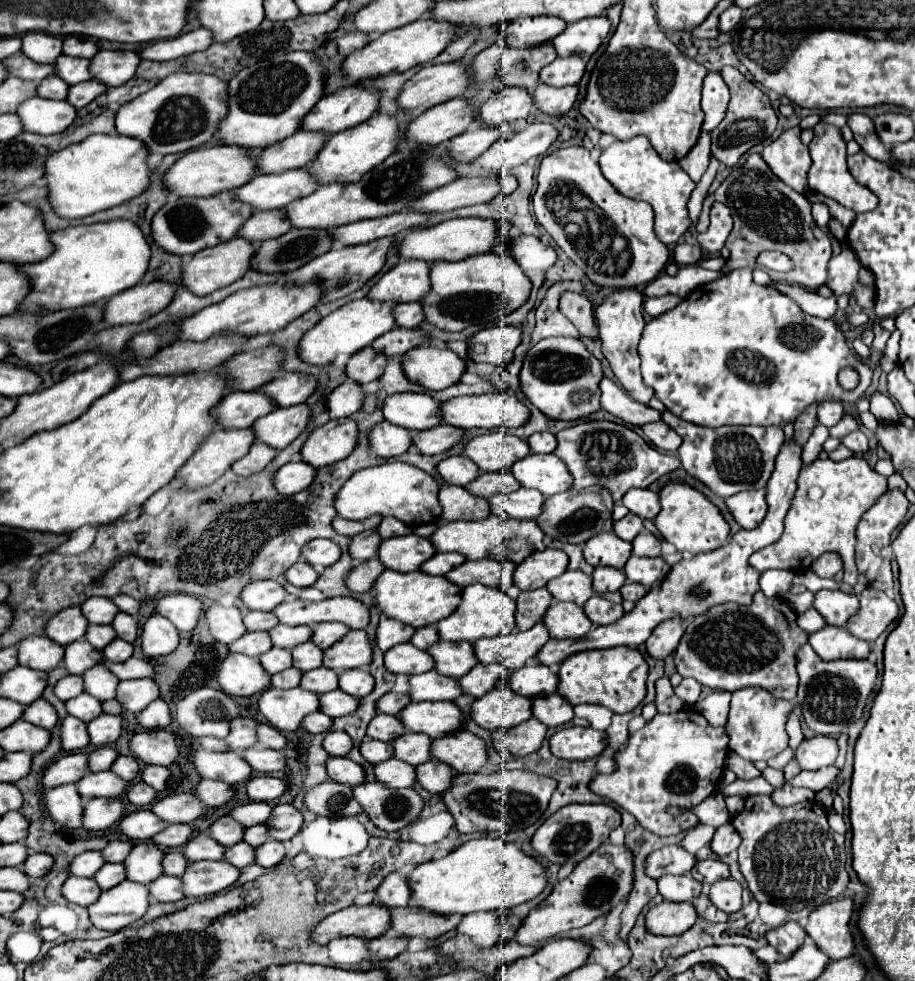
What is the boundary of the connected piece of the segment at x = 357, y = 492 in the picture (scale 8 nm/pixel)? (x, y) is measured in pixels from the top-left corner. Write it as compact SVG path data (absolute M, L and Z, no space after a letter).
M386 462L352 474L350 480L336 494L334 506L346 520L364 520L368 516L380 514L394 516L408 526L418 526L440 520L442 508L438 502L438 490L438 482L424 470L404 462Z

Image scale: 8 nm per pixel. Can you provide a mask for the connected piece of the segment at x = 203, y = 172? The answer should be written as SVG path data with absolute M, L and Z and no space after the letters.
M218 144L218 146L204 146L198 150L186 152L164 176L168 190L178 192L180 196L212 196L222 190L240 188L256 176L256 160L248 154L246 148L236 144Z

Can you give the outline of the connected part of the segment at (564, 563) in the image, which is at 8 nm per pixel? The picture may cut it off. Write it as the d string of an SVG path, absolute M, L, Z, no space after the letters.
M546 548L534 552L514 572L514 584L520 590L536 590L546 586L550 580L564 574L568 568L568 556L562 550Z

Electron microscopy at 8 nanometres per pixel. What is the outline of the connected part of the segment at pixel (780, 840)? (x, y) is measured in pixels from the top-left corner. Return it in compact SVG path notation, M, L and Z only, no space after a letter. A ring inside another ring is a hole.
M748 796L744 810L732 818L742 836L738 864L752 896L758 902L784 904L786 910L812 910L838 898L848 882L844 836L828 824L826 810L818 802L800 802L786 808L776 806L770 796ZM810 892L820 892L820 902Z

